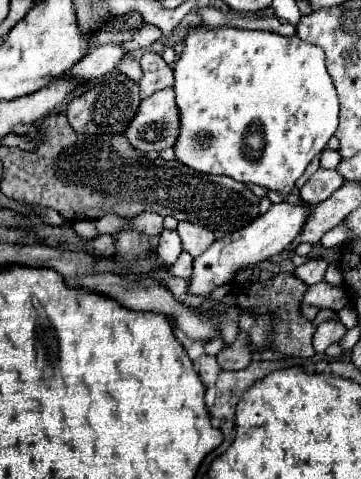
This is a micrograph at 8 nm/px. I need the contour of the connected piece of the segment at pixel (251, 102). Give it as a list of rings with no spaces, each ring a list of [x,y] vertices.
[[[230,26],[194,32],[184,40],[184,52],[174,66],[174,78],[176,104],[182,116],[182,128],[174,148],[176,160],[196,172],[222,174],[244,184],[258,184],[288,194],[310,160],[326,148],[338,128],[338,98],[324,66],[324,52],[298,36]]]

